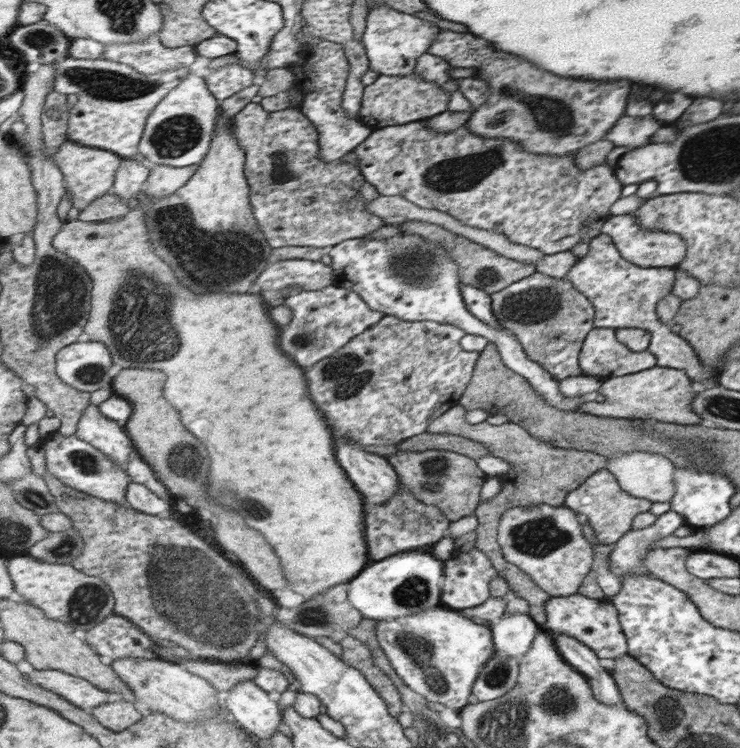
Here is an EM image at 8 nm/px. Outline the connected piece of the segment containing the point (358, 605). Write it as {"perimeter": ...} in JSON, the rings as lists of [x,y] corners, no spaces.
{"perimeter":[[[409,549],[373,561],[355,580],[347,584],[347,598],[361,619],[380,623],[402,619],[442,605],[441,591],[444,586],[445,562],[432,553]]]}

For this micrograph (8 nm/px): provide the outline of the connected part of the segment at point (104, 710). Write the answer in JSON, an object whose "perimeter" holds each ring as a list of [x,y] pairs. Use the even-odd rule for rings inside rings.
{"perimeter":[[[123,699],[115,703],[106,703],[91,710],[99,722],[113,732],[125,732],[144,718],[131,699]]]}

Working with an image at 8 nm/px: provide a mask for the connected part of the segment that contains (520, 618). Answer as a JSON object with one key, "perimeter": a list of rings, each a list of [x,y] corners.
{"perimeter":[[[504,614],[490,622],[494,645],[510,659],[520,660],[527,654],[541,627],[528,614]]]}

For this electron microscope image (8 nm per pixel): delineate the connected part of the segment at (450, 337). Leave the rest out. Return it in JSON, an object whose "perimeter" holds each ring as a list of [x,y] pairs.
{"perimeter":[[[384,315],[378,323],[368,327],[362,334],[350,339],[346,346],[333,355],[313,364],[306,372],[310,380],[310,392],[316,394],[316,404],[330,416],[330,428],[339,436],[348,438],[358,447],[392,446],[403,440],[422,435],[429,430],[433,420],[454,407],[473,378],[478,352],[466,352],[461,340],[464,330],[451,324],[432,321],[407,321],[397,316]]]}

